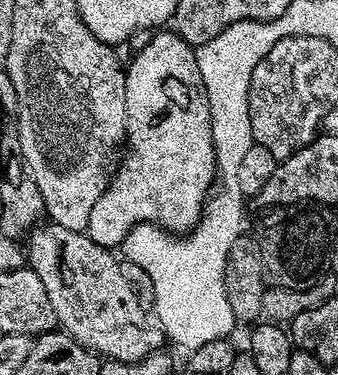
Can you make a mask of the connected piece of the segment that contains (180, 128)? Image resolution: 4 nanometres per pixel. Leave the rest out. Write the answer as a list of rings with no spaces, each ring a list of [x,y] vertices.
[[[157,31],[150,36],[154,37],[134,55],[133,62],[130,65],[128,62],[125,69],[125,131],[128,149],[120,158],[113,180],[103,195],[99,195],[99,203],[91,207],[87,230],[89,238],[108,250],[120,246],[134,225],[151,224],[174,235],[188,234],[200,221],[203,206],[215,185],[217,163],[213,160],[211,111],[203,79],[199,75],[194,46],[188,45],[176,31],[161,32],[165,31]]]

